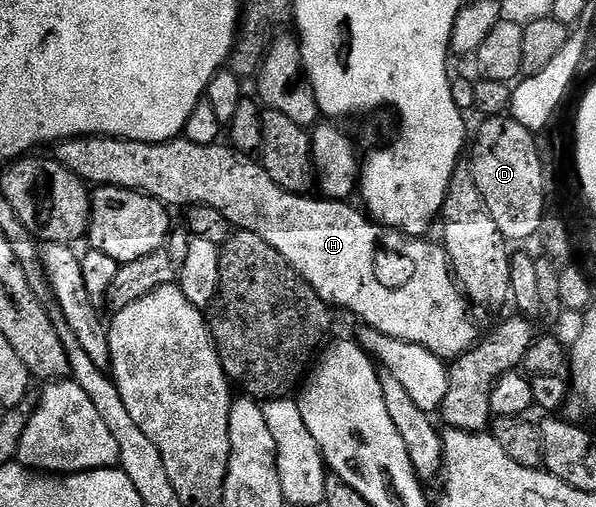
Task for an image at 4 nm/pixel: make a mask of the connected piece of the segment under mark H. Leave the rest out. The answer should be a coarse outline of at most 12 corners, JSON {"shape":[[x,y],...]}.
{"shape":[[71,137],[88,186],[204,205],[328,307],[454,359],[480,340],[442,244],[285,191],[230,144]]}

